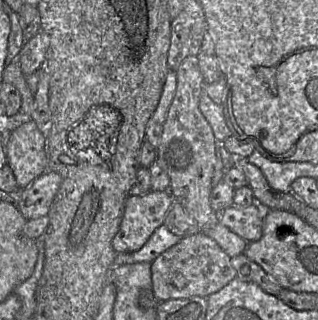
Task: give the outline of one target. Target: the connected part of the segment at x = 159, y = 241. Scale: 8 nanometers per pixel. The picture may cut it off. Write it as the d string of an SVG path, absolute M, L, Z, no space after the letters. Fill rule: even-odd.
M162 224L139 250L118 253L114 261L114 267L139 262L152 263L160 254L176 245L180 240L181 237L172 233L165 224Z

